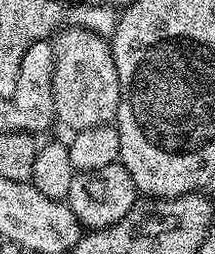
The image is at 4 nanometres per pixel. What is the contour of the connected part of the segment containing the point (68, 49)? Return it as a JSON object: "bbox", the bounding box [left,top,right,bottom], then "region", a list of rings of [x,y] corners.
{"bbox":[51,27,120,134],"region":[[[65,27],[51,38],[54,59],[54,107],[56,121],[72,129],[73,134],[81,133],[99,125],[111,125],[115,122],[120,102],[120,84],[118,67],[114,67],[114,55],[111,44],[101,34],[85,29]]]}

